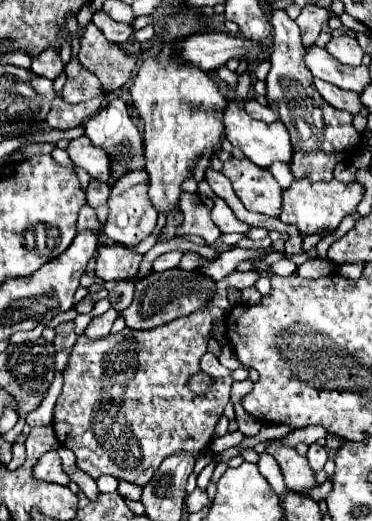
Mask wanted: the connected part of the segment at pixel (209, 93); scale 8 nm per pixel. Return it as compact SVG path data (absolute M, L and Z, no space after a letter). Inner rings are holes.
M164 48L162 62L148 60L138 68L130 94L144 120L144 156L146 172L150 176L150 200L158 214L168 216L170 212L180 212L178 202L184 180L192 178L194 166L204 150L214 150L222 142L224 128L218 112L226 106L226 100L206 72L172 62L170 48ZM192 106L196 106L198 112L192 112Z

